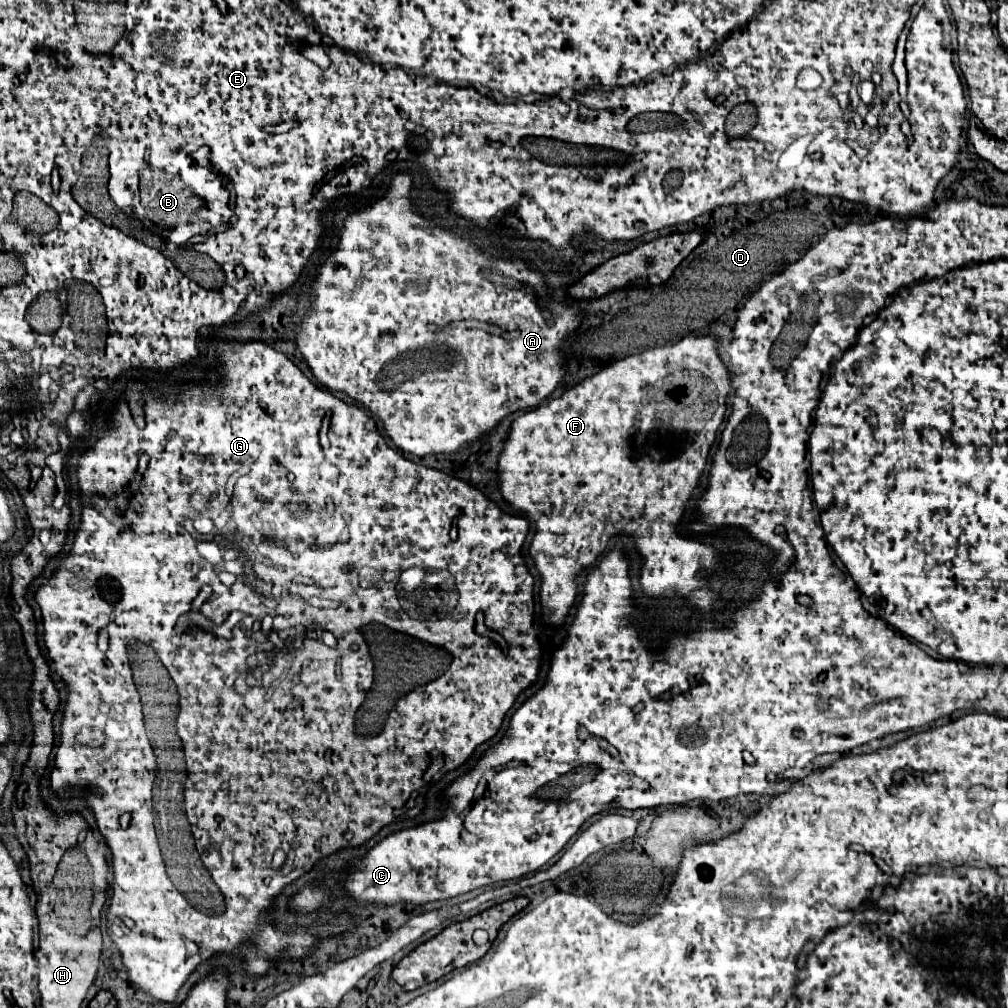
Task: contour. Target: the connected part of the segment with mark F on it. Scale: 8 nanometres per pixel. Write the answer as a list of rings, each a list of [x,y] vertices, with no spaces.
[[[685,337],[675,345],[663,345],[663,347],[653,347],[647,349],[643,353],[637,355],[629,355],[625,359],[619,359],[615,363],[611,363],[609,367],[601,369],[597,375],[587,377],[583,383],[575,385],[573,389],[569,389],[563,397],[547,401],[543,405],[539,405],[537,409],[521,415],[519,419],[515,419],[515,423],[511,425],[509,437],[505,441],[505,449],[501,451],[499,457],[499,485],[501,485],[501,493],[505,497],[505,501],[509,501],[515,509],[527,513],[527,517],[531,517],[531,521],[535,521],[537,525],[537,533],[533,537],[533,545],[529,549],[537,571],[541,573],[541,605],[543,605],[543,613],[545,613],[545,621],[559,625],[563,623],[569,607],[575,601],[577,595],[577,587],[575,587],[575,573],[579,573],[583,567],[591,565],[597,555],[601,555],[607,547],[607,543],[617,535],[617,533],[629,533],[633,535],[637,549],[645,561],[643,569],[641,569],[641,585],[647,593],[651,595],[659,595],[665,591],[673,591],[673,593],[683,593],[685,597],[689,595],[689,599],[703,599],[703,605],[717,605],[717,603],[725,603],[723,599],[719,599],[711,589],[699,589],[697,595],[693,595],[693,569],[703,569],[703,567],[713,567],[715,565],[715,549],[711,549],[711,545],[701,543],[693,537],[685,537],[685,535],[677,535],[679,531],[679,521],[681,515],[685,511],[685,505],[693,493],[693,489],[699,483],[699,477],[705,469],[707,463],[707,455],[709,449],[715,441],[717,429],[723,423],[723,411],[725,411],[725,399],[731,387],[731,377],[729,371],[725,369],[725,365],[721,363],[719,355],[717,355],[717,341],[713,337]]]

